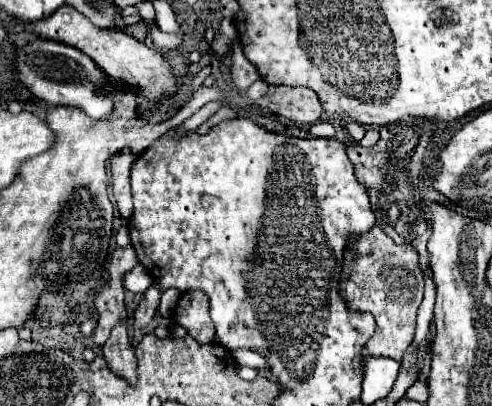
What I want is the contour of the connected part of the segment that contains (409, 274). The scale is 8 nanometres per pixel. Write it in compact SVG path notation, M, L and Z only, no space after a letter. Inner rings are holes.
M374 224L370 236L364 238L364 244L368 244L362 246L366 250L358 250L360 244L352 244L352 248L346 246L340 296L352 312L370 312L376 320L376 332L362 354L386 356L400 362L404 350L414 340L416 314L424 296L424 274L418 268L418 252L414 248L398 246L386 236L380 224Z

